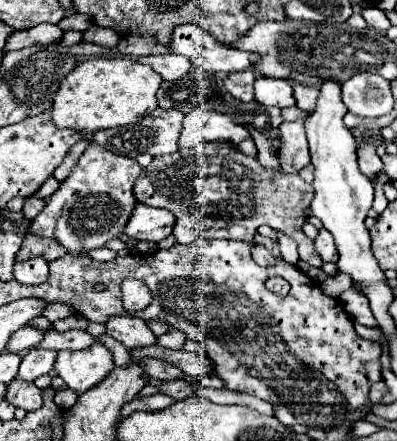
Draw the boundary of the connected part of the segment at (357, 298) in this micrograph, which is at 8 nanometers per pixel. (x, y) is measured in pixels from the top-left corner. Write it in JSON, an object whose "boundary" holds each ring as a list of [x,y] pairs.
{"boundary":[[[354,288],[346,290],[342,296],[340,296],[340,302],[344,306],[344,310],[348,312],[348,316],[354,320],[354,322],[360,322],[364,326],[378,326],[374,314],[370,314],[370,306],[366,302],[366,296],[356,292]]]}

